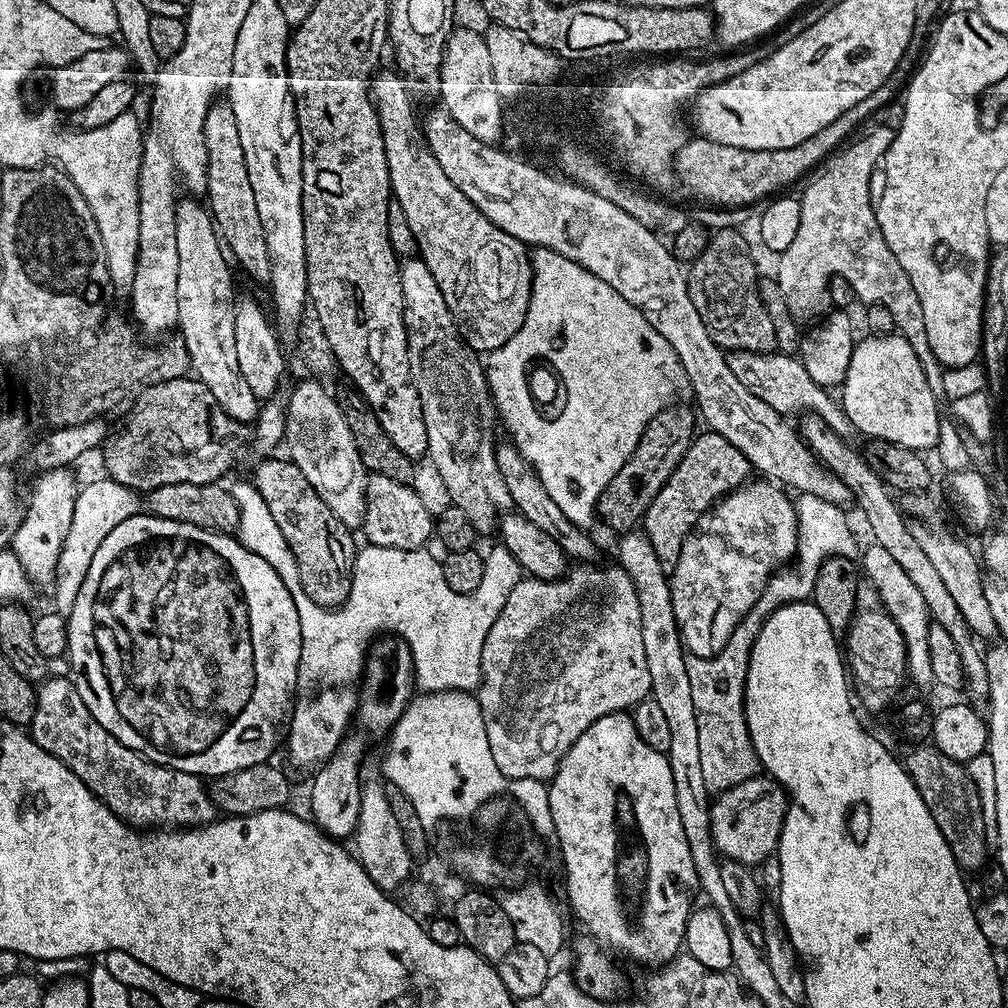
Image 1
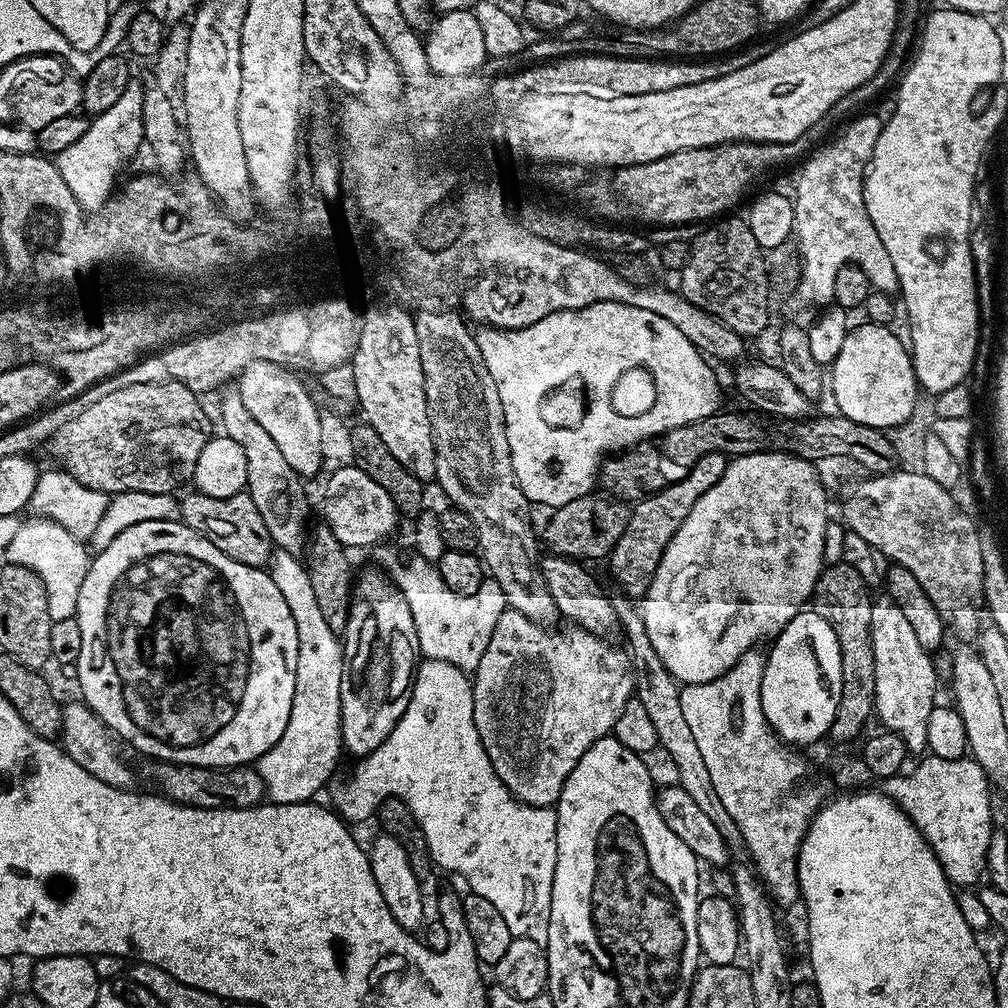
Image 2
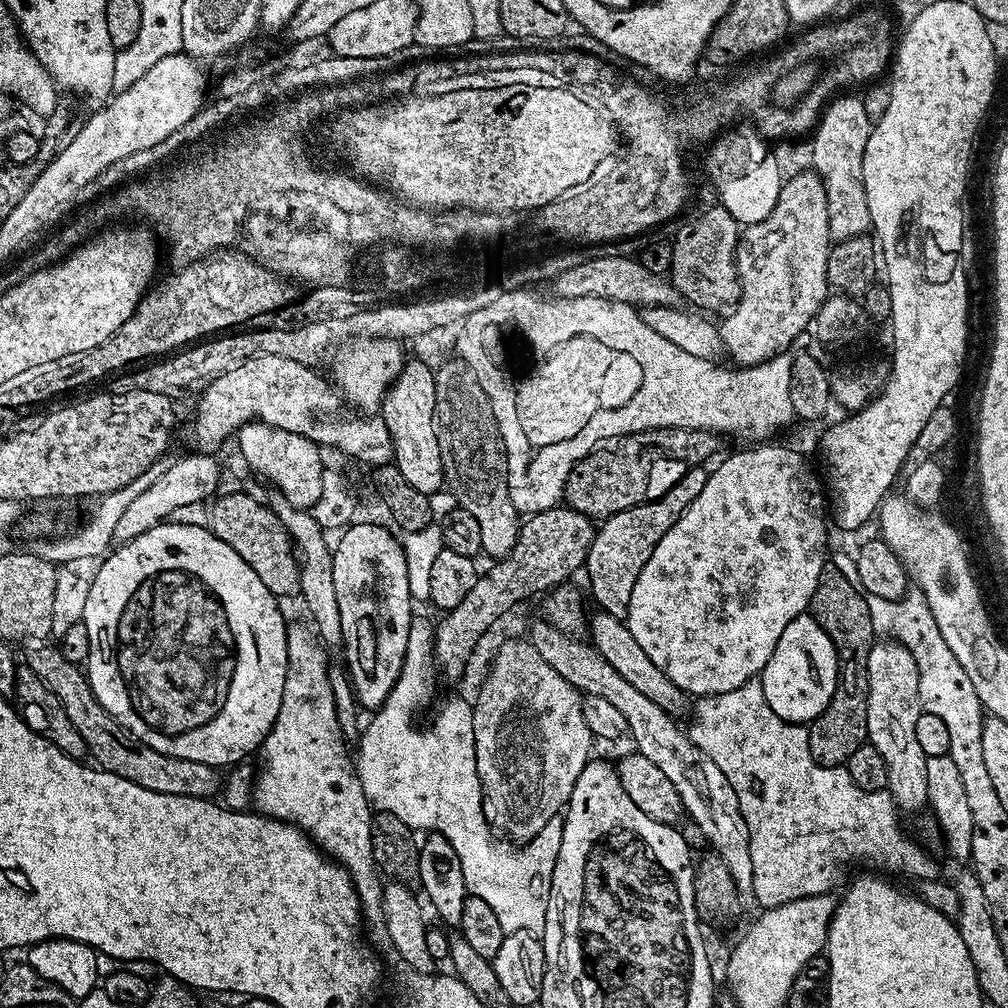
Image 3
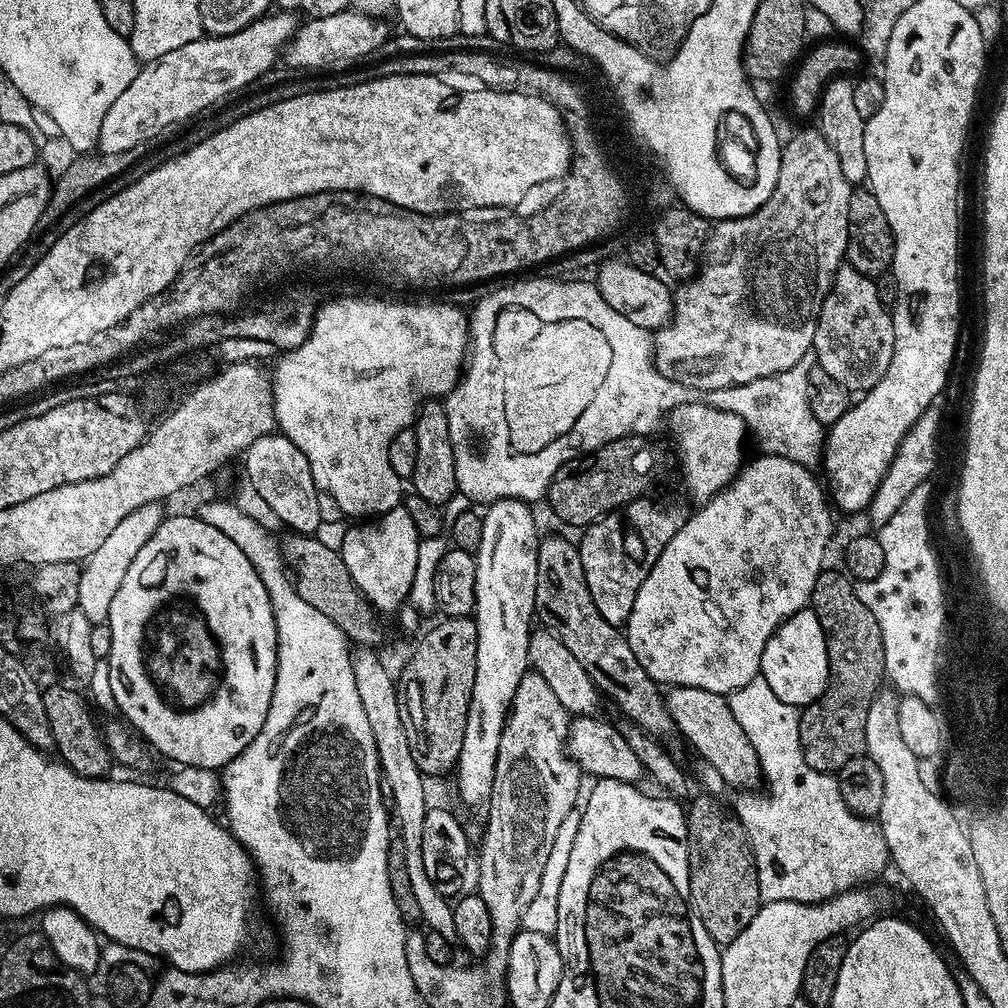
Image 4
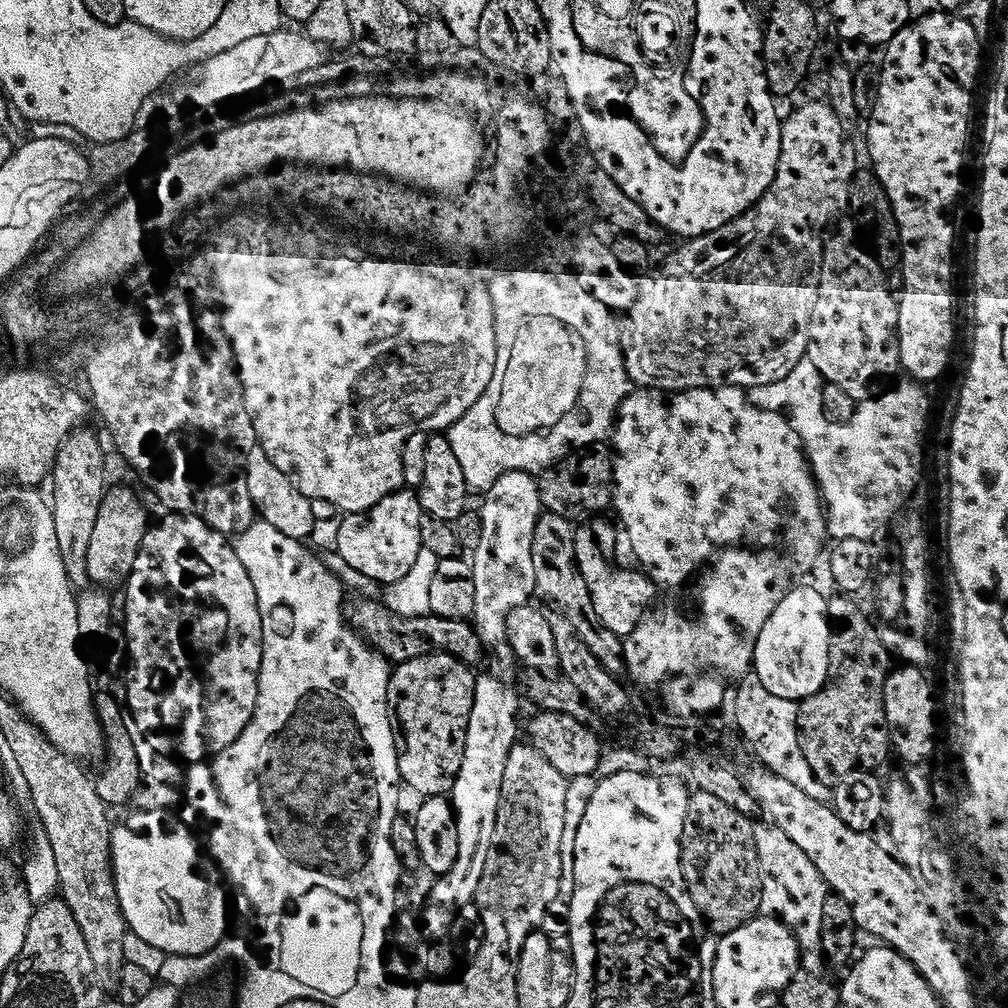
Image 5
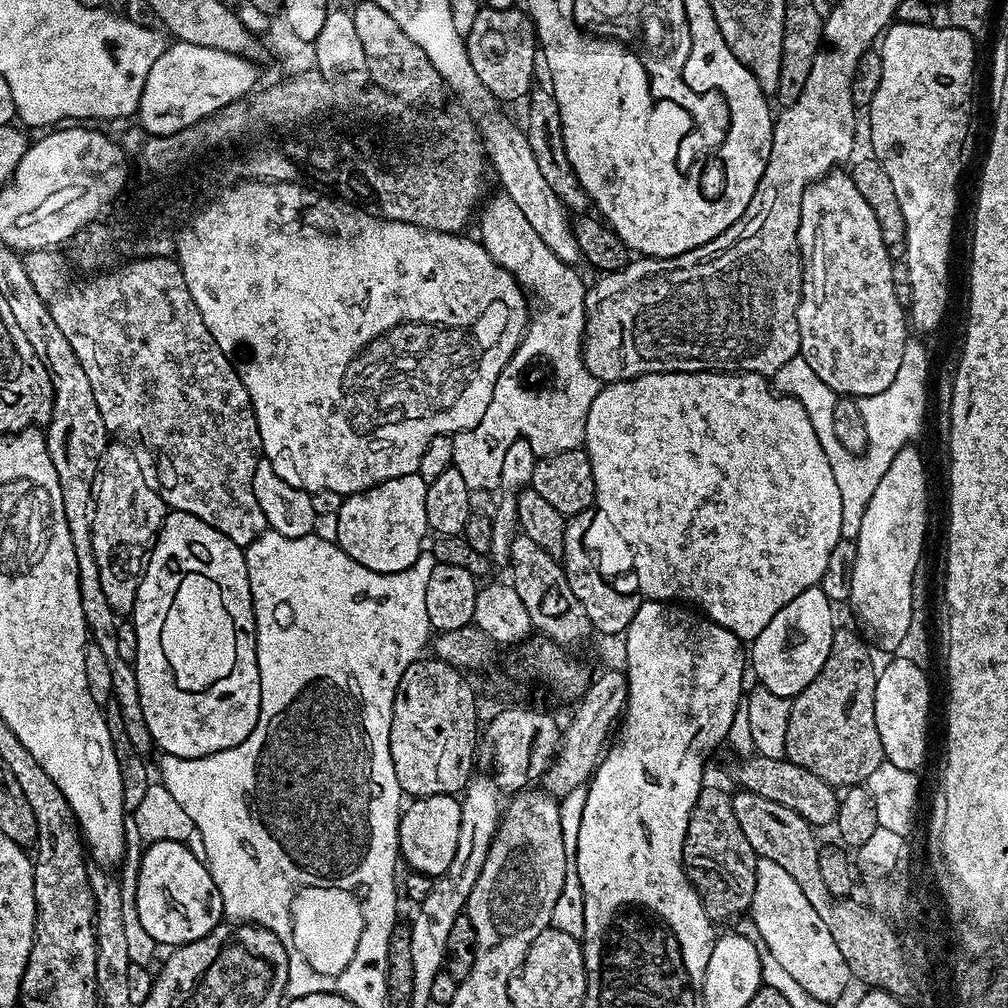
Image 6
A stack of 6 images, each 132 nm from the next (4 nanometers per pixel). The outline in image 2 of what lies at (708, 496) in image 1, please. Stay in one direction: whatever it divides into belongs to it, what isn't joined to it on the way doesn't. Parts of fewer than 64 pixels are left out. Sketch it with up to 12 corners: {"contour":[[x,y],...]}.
{"contour":[[722,452],[631,509],[610,557],[617,589],[643,601],[670,538],[726,474]]}

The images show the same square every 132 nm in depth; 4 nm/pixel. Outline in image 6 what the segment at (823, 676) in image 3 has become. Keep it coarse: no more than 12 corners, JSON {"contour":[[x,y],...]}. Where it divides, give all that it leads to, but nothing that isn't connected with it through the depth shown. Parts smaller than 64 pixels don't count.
{"contour":[[817,586],[750,644],[759,687],[791,698],[830,654],[833,601]]}

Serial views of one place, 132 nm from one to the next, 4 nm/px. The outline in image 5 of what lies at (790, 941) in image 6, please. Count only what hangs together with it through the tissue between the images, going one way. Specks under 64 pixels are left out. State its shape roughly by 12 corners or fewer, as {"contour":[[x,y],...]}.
{"contour":[[771,823],[753,830],[760,912],[787,924],[819,973],[822,902],[814,862]]}

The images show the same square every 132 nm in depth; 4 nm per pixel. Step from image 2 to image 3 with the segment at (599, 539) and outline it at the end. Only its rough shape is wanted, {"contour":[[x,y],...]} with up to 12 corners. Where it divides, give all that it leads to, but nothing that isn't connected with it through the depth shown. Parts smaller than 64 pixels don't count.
{"contour":[[533,512],[510,555],[435,625],[435,667],[456,676],[515,604],[571,581],[597,525]]}

